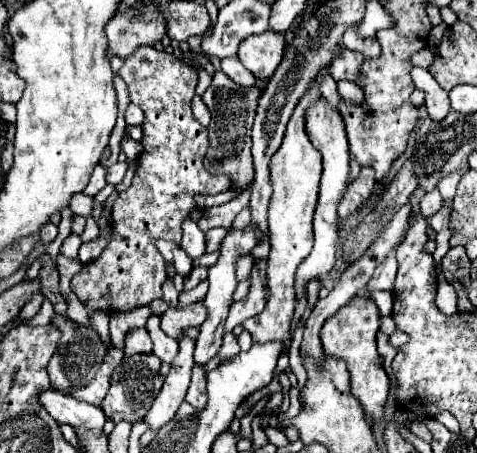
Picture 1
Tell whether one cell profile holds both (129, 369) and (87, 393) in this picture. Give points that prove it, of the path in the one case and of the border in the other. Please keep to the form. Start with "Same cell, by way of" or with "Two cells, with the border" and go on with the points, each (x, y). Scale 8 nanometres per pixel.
Two cells, with the border (100, 407), (109, 392), (111, 377), (125, 357)

